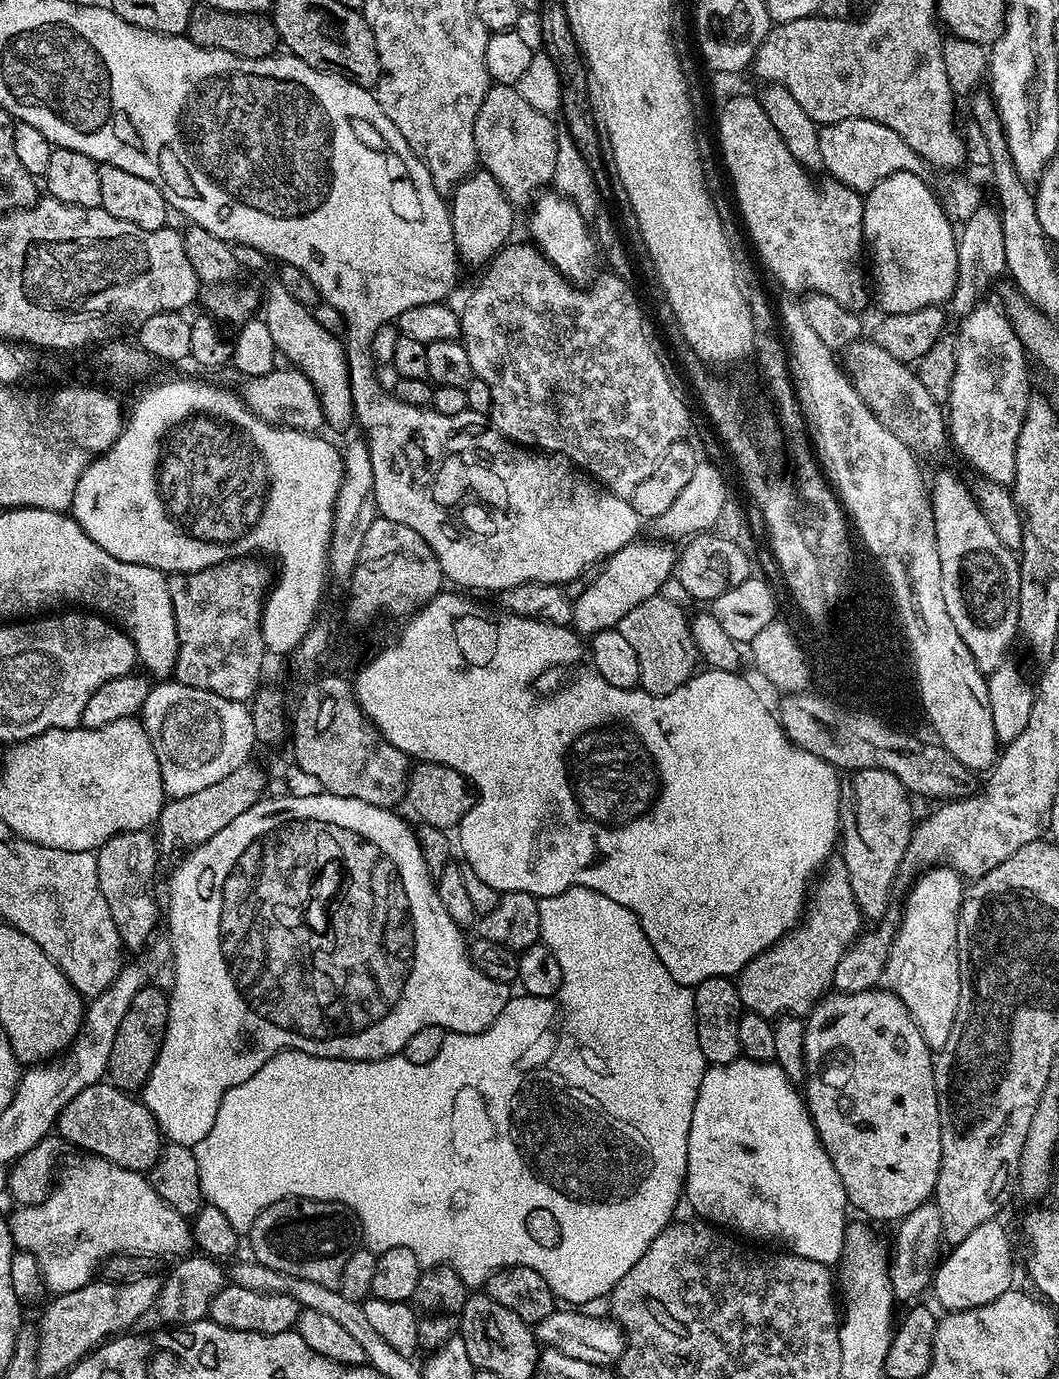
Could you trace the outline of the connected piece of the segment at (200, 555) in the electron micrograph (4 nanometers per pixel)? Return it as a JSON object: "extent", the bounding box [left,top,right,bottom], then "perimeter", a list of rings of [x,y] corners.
{"extent":[70,380,344,654],"perimeter":[[[172,380],[169,384],[156,384],[153,388],[146,389],[144,396],[133,402],[132,412],[130,408],[124,428],[120,431],[120,437],[116,439],[114,446],[100,453],[82,474],[70,512],[82,526],[82,530],[86,530],[90,539],[98,542],[98,546],[102,546],[106,554],[122,562],[157,568],[159,572],[165,574],[206,570],[215,564],[225,564],[227,560],[264,554],[260,552],[269,552],[270,555],[276,556],[277,562],[280,563],[280,572],[278,568],[278,575],[264,602],[264,613],[260,619],[262,638],[269,653],[292,654],[307,634],[308,628],[313,627],[317,619],[316,611],[324,600],[324,587],[330,583],[328,544],[331,542],[335,500],[343,481],[344,466],[341,449],[339,447],[336,449],[330,441],[323,440],[322,437],[320,434],[299,432],[293,428],[276,428],[252,413],[235,391],[227,392],[226,389],[219,388],[216,384],[207,384],[204,380]]]}

